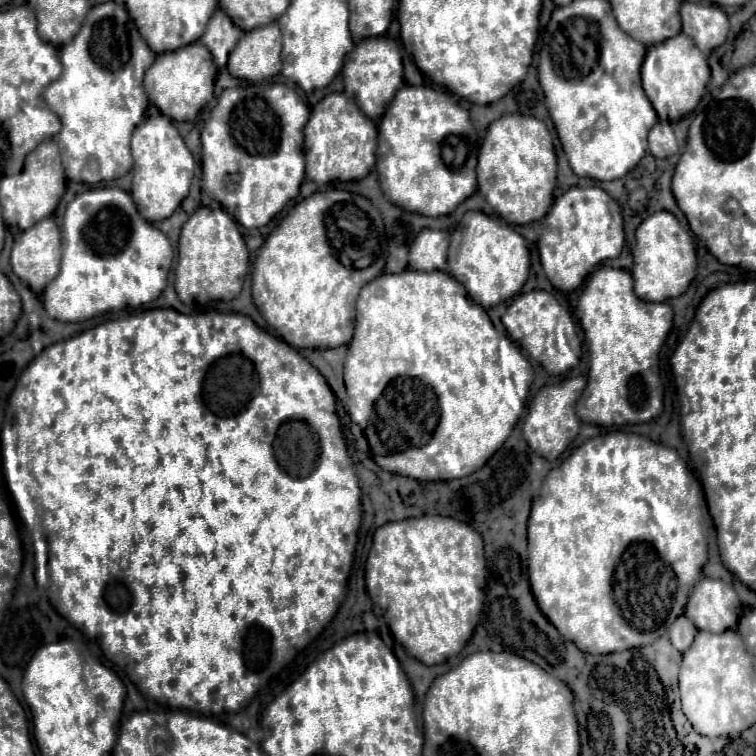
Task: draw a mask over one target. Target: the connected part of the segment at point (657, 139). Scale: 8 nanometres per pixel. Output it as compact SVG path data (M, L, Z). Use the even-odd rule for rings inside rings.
M657 122L649 132L649 152L655 158L667 158L677 152L677 140L669 122Z

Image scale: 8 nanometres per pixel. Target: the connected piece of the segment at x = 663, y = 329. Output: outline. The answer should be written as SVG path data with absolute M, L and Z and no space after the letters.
M603 266L595 270L574 309L589 346L587 386L577 402L583 422L597 426L641 424L663 410L663 386L659 378L659 350L671 330L673 310L669 304L643 302L633 292L627 270Z

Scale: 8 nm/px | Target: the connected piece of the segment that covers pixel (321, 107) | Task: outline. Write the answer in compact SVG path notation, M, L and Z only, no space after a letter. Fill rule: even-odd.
M329 94L325 96L311 112L311 118L305 126L305 174L309 180L319 186L341 180L361 180L369 174L375 164L375 148L377 148L377 126L373 120L363 116L359 106L349 100L345 94Z

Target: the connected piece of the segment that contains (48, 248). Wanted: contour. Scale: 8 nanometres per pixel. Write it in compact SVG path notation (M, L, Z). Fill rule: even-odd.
M51 216L17 234L11 250L11 268L19 276L19 280L25 286L29 286L35 294L41 294L43 288L57 276L59 262L61 262L61 234L59 226Z

